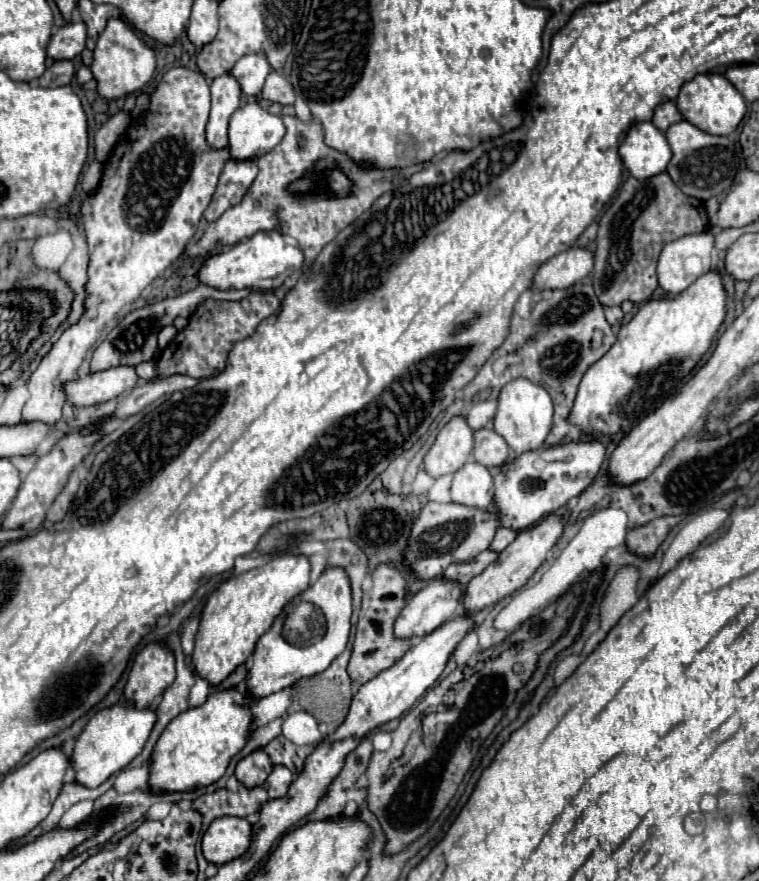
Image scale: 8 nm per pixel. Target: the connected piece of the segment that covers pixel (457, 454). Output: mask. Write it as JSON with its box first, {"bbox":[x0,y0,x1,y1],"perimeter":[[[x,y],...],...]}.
{"bbox":[424,415,474,477],"perimeter":[[[464,415],[452,417],[438,433],[434,445],[424,457],[424,469],[432,477],[442,477],[458,471],[472,453],[474,431]]]}

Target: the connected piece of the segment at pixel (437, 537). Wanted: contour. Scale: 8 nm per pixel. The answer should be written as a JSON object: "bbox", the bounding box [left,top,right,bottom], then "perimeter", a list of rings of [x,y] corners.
{"bbox":[406,503,502,579],"perimeter":[[[426,503],[410,531],[406,565],[422,579],[440,577],[450,563],[472,561],[478,553],[488,549],[500,527],[502,519],[494,511],[458,503]]]}

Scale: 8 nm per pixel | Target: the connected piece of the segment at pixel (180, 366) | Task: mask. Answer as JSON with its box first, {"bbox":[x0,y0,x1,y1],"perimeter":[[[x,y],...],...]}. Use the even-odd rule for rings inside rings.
{"bbox":[156,291,280,379],"perimeter":[[[254,291],[240,301],[218,301],[218,299],[204,299],[186,329],[178,331],[178,335],[170,341],[170,345],[162,351],[162,359],[156,363],[156,379],[166,379],[170,375],[182,373],[190,377],[214,377],[224,371],[228,353],[234,343],[250,337],[262,319],[274,315],[280,309],[280,299],[272,291]]]}

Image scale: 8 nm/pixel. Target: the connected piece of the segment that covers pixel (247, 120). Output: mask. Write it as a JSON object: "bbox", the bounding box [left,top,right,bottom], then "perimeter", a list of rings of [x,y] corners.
{"bbox":[230,101,286,159],"perimeter":[[[258,101],[244,103],[230,121],[232,159],[252,159],[276,147],[286,133],[280,115],[272,115]]]}

